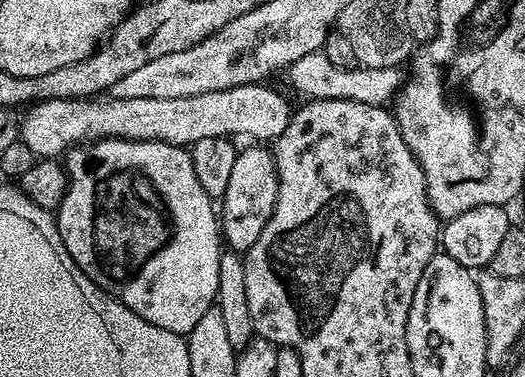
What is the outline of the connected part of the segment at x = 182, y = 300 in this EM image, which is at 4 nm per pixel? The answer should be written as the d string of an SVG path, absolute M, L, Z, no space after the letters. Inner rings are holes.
M96 140L71 148L64 156L64 167L67 174L66 193L56 210L58 233L76 266L98 288L102 288L110 296L116 297L128 310L140 314L144 322L152 326L160 326L164 330L172 330L179 334L188 334L208 310L215 307L218 299L218 283L220 282L220 260L224 251L224 241L220 231L220 216L216 211L215 201L204 194L204 186L200 186L200 178L196 178L196 170L192 170L192 158L189 151L181 144L156 142L155 140Z

